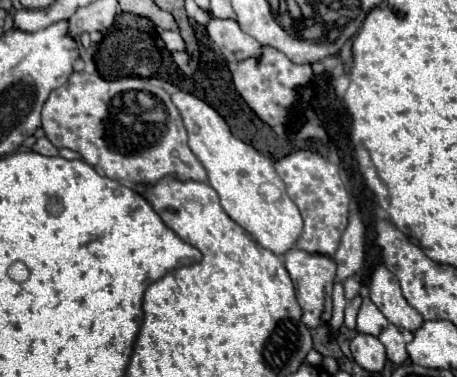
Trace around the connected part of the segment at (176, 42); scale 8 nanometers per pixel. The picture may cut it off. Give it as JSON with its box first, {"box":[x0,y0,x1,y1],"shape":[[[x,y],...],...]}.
{"box":[160,30,184,52],"shape":[[[162,30],[162,32],[160,32],[160,38],[164,40],[164,44],[166,44],[166,48],[168,48],[170,52],[174,52],[174,50],[184,50],[184,40],[180,38],[178,30]]]}

